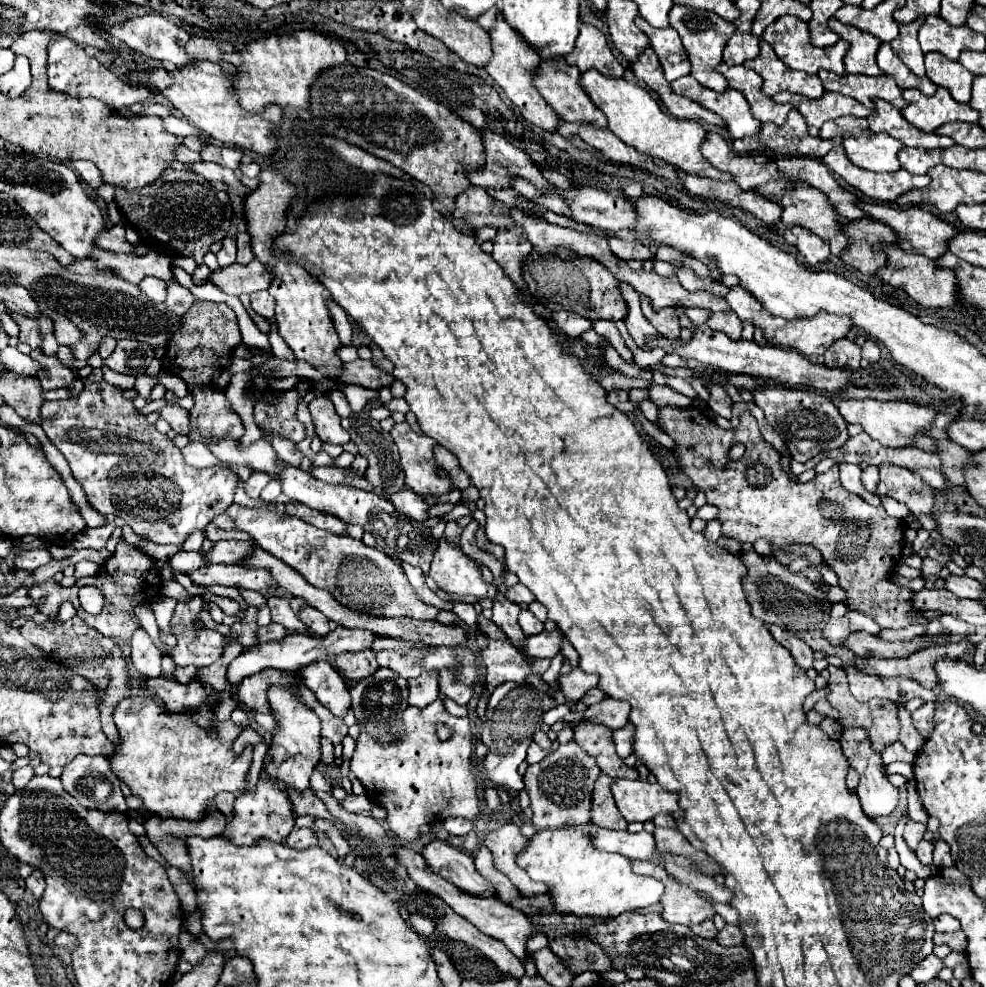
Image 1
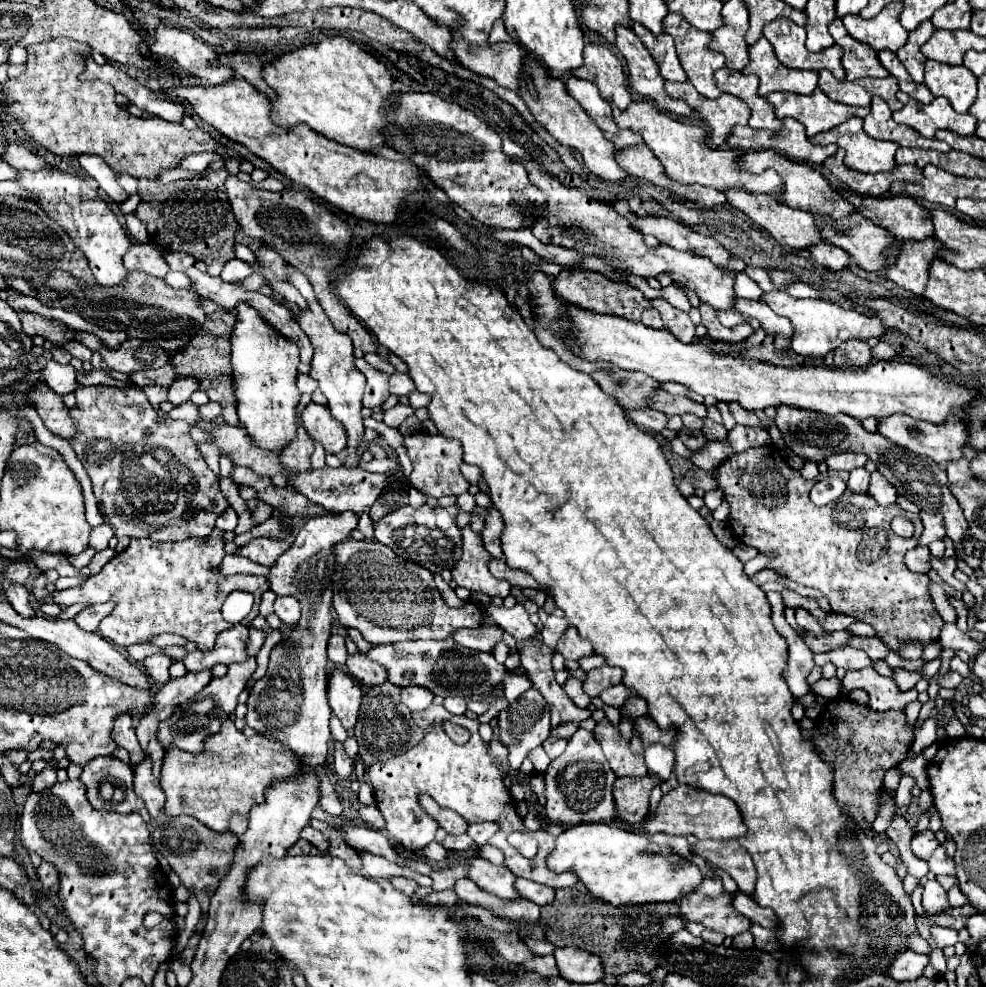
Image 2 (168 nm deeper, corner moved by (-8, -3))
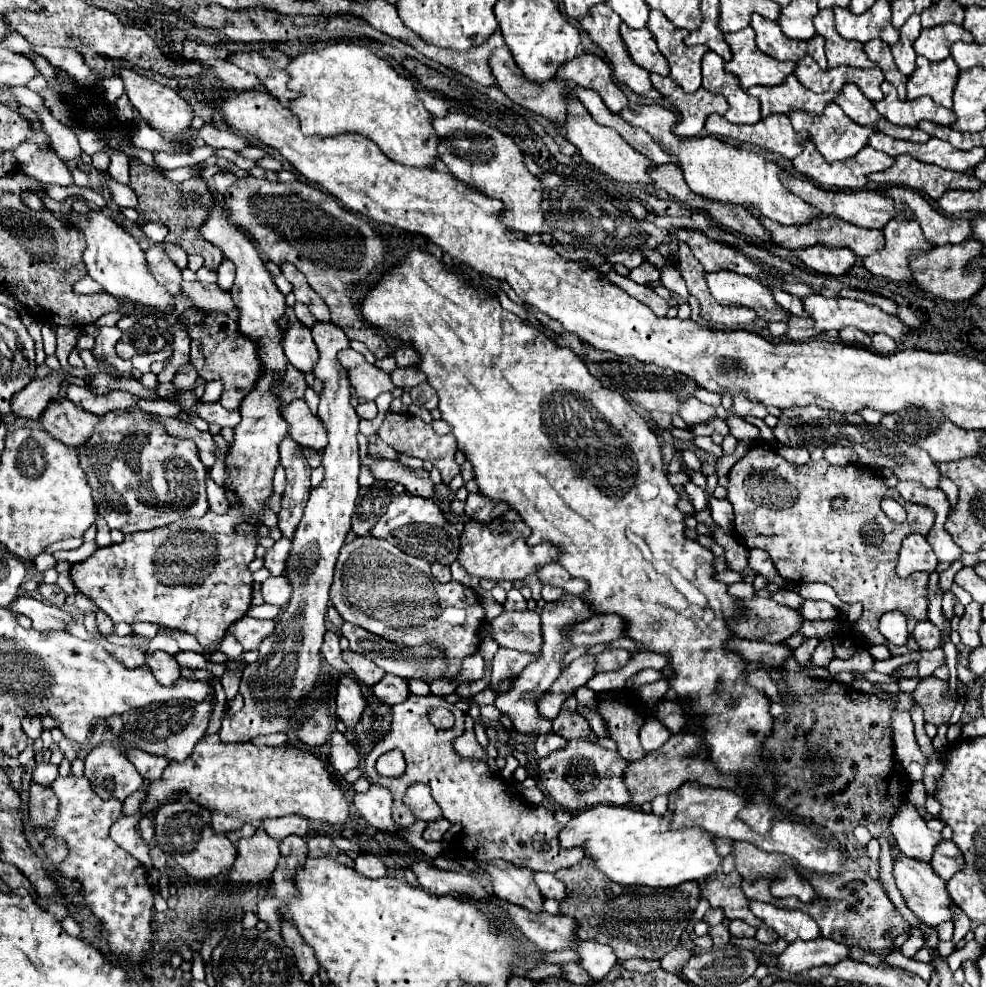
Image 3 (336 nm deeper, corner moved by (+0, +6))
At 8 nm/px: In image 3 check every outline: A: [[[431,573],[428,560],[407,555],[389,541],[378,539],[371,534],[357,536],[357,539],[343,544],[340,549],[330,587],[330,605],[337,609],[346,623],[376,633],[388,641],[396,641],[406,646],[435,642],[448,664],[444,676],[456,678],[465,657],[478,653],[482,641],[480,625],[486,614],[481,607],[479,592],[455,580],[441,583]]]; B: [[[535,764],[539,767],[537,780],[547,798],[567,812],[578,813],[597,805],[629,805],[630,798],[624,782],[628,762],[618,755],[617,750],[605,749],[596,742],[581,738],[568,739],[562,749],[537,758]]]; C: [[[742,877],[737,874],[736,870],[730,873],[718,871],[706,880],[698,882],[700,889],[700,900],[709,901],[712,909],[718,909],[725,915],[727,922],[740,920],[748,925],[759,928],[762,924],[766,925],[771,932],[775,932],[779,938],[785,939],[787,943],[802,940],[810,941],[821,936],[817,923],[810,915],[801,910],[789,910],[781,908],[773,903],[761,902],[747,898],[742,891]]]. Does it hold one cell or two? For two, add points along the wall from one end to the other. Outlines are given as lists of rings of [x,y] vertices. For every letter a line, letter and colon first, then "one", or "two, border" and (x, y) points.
A: one
B: one
C: two, border (750, 899), (746, 905), (762, 923)

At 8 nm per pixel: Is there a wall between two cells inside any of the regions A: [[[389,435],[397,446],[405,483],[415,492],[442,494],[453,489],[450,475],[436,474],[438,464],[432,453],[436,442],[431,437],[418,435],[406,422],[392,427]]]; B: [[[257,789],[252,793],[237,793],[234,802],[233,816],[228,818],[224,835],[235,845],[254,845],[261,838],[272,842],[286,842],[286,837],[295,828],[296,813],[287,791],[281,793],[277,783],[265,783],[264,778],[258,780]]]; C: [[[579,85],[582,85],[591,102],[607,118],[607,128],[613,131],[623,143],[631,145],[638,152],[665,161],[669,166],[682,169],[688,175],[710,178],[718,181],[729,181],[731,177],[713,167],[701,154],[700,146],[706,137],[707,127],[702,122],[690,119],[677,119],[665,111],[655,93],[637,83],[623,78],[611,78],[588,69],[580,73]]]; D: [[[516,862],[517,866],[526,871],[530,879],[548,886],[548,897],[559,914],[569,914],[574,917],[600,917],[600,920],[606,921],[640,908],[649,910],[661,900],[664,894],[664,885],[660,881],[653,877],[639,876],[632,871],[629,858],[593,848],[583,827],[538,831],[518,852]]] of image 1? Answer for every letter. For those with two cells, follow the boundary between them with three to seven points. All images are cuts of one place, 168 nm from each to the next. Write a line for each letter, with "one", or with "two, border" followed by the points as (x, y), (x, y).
A: one
B: one
C: one
D: one

